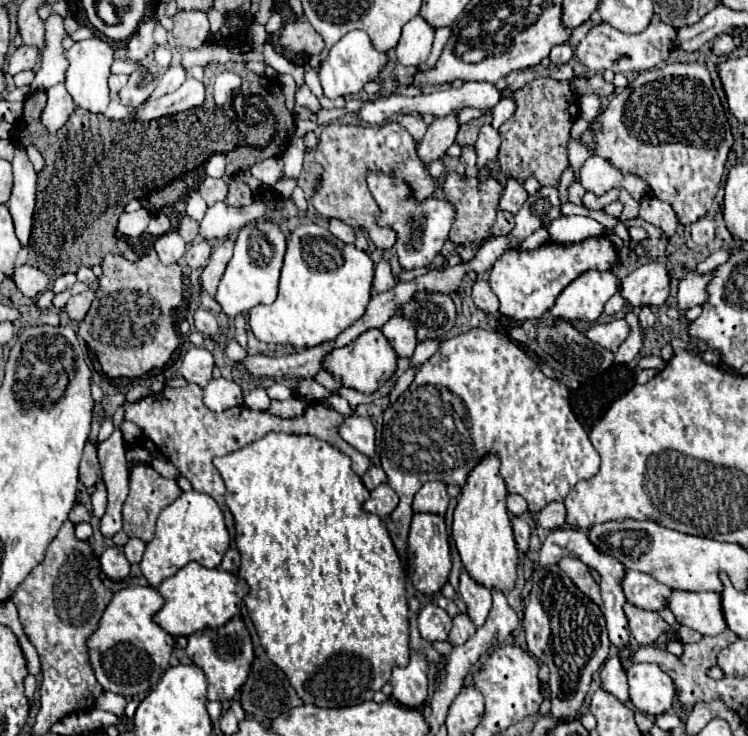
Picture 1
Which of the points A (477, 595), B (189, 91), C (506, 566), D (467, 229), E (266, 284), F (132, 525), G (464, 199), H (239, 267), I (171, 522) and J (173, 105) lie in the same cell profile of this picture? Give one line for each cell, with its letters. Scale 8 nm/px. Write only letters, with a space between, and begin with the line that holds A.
A
B J
C
D G
E H
F
I

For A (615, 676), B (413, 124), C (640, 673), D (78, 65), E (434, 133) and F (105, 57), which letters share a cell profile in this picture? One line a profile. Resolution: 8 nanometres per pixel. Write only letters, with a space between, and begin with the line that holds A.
A
B
C
D F
E

